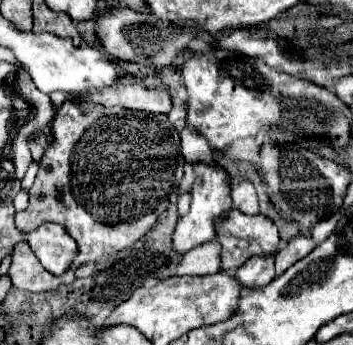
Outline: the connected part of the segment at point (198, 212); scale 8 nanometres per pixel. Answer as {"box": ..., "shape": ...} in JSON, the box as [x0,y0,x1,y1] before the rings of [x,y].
{"box":[171,162,231,254],"shape":[[[199,162],[199,164],[195,164],[195,174],[197,174],[197,178],[195,178],[195,184],[191,190],[191,196],[193,196],[191,210],[183,218],[179,218],[177,228],[173,232],[173,240],[171,240],[173,252],[179,252],[179,254],[185,254],[187,250],[191,250],[195,246],[201,246],[201,244],[213,240],[215,238],[215,218],[219,218],[231,210],[227,172],[219,166],[209,166],[205,162]]]}

